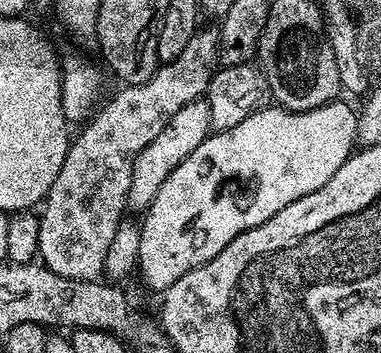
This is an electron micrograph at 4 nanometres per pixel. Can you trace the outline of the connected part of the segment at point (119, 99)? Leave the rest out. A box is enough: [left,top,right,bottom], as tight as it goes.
[38,25,220,282]

